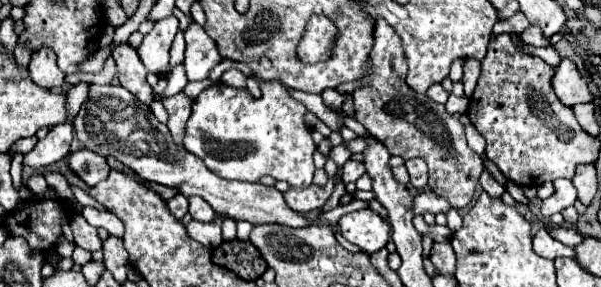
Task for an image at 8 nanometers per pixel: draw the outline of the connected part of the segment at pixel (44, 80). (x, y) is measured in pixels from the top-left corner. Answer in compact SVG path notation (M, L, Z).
M41 49L41 51L31 55L29 73L31 73L31 79L39 87L45 87L45 89L61 87L63 79L65 79L61 69L57 67L57 57L51 49Z

